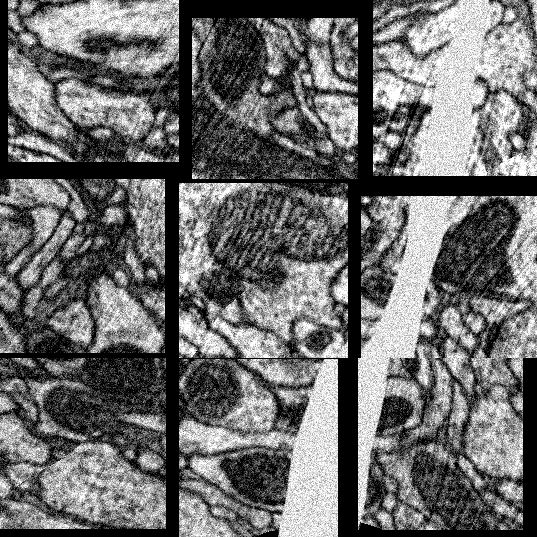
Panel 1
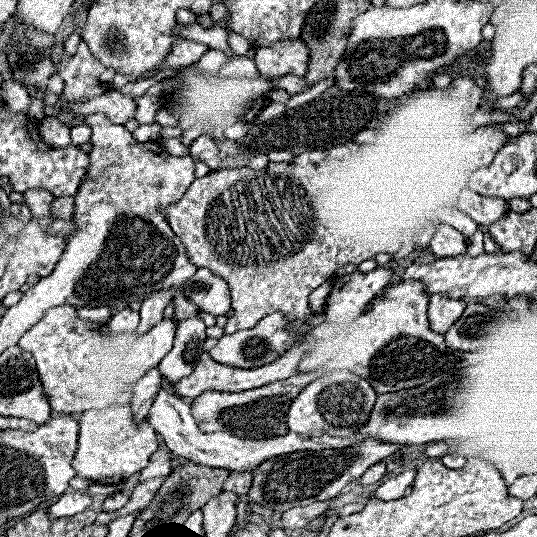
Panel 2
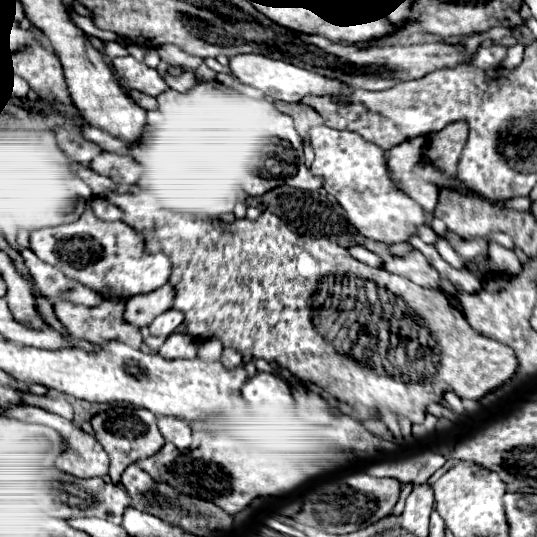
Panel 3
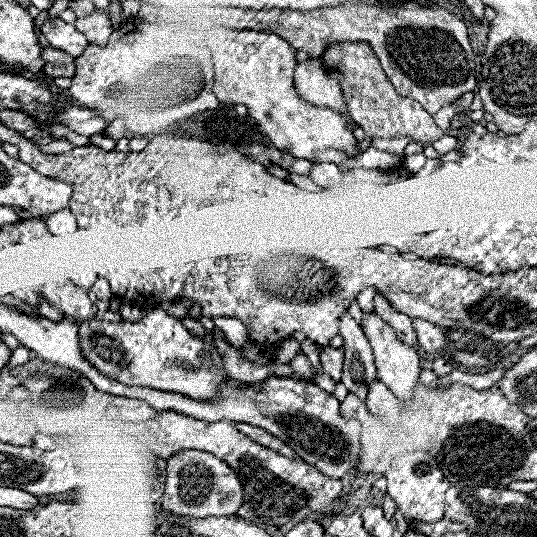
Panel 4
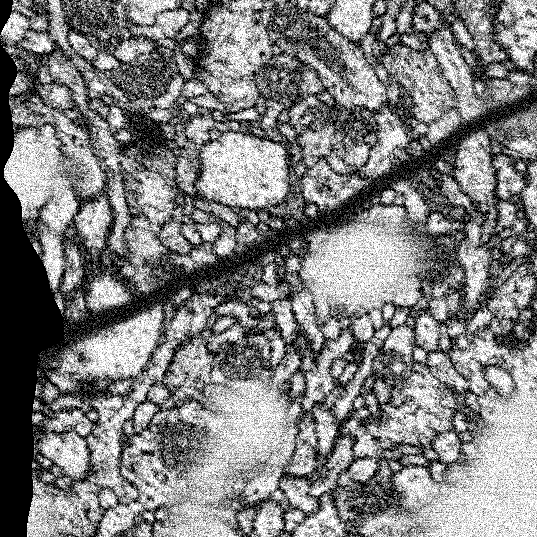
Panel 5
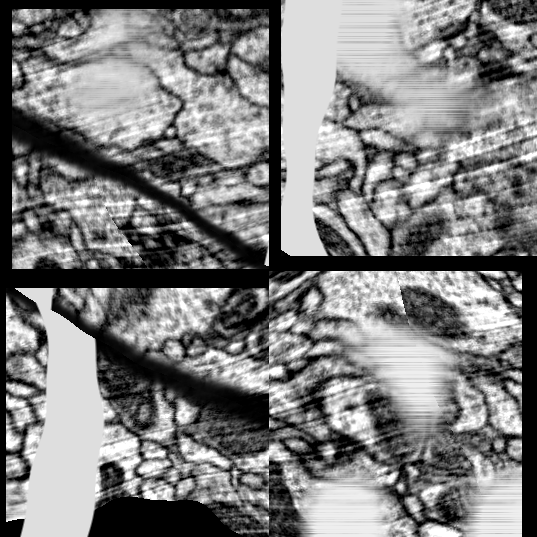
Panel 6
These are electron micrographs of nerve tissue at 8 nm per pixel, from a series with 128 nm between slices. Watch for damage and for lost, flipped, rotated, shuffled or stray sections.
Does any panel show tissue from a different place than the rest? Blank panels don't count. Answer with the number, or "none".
5

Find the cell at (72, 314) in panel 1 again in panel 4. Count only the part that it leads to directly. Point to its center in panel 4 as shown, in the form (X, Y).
(132, 411)

